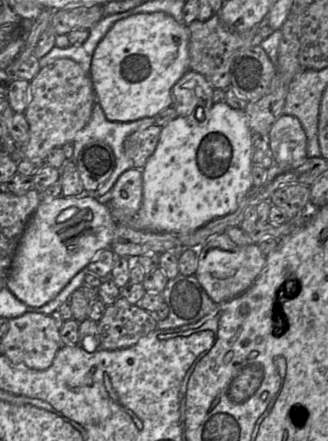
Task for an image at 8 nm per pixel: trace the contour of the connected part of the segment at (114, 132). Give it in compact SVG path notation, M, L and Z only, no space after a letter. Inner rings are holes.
M98 101L94 103L90 120L73 140L73 156L68 160L76 163L85 144L93 140L101 140L112 148L115 156L115 168L106 182L94 192L85 191L85 195L93 196L98 201L108 204L108 194L119 176L124 171L134 168L131 159L125 153L124 141L130 134L149 127L150 118L145 117L131 122L111 122L105 117Z

